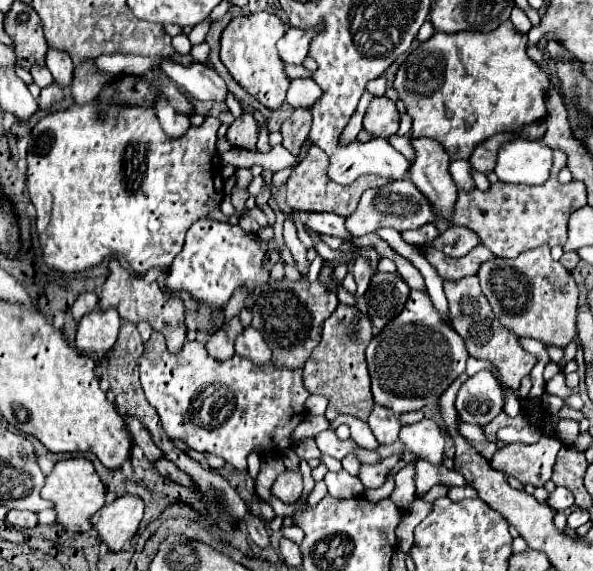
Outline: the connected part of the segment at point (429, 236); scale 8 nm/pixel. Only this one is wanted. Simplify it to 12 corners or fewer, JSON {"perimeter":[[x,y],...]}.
{"perimeter":[[435,223],[401,235],[411,245],[427,245],[439,235]]}

